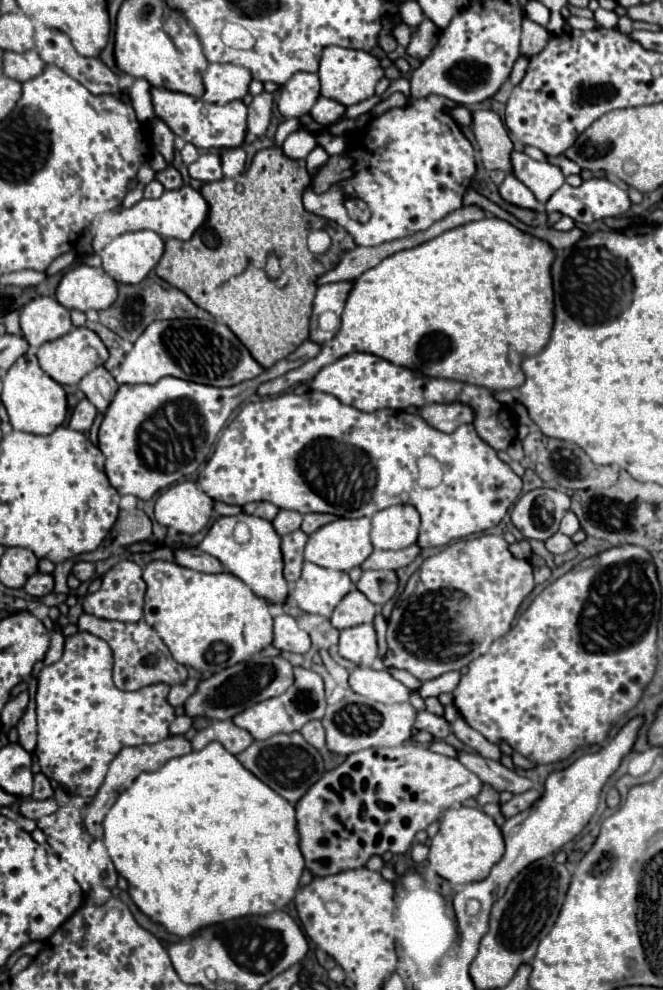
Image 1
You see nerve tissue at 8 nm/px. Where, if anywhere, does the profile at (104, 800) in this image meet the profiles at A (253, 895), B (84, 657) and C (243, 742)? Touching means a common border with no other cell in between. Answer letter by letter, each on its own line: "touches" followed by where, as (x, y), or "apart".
A: touches (131, 784)
B: touches (117, 754)
C: touches (191, 743)

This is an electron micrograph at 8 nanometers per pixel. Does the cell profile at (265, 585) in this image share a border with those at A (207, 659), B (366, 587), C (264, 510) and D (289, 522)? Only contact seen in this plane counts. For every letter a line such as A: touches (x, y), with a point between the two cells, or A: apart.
A: touches (248, 586)
B: apart
C: touches (256, 515)
D: touches (275, 529)

